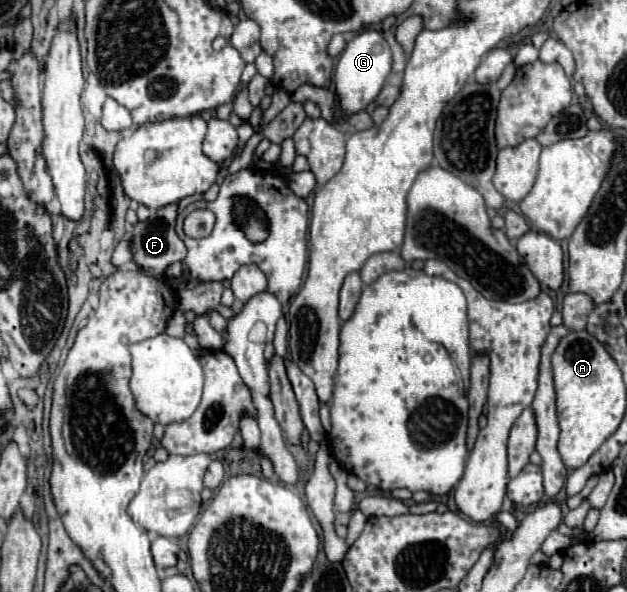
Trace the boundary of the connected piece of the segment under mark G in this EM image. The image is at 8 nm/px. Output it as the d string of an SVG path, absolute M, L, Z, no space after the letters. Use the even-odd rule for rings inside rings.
M364 29L352 41L348 41L346 49L336 61L336 71L334 71L336 93L338 93L344 115L354 115L354 113L364 111L378 97L390 73L390 67L392 67L392 53L380 31Z

